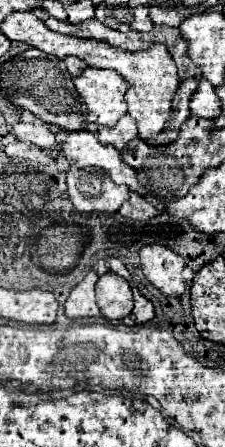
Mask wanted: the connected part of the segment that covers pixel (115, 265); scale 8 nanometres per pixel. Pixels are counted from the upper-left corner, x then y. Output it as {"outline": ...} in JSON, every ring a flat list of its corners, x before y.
{"outline":[[108,258,108,264,110,264,110,270,112,270,112,272,116,272,118,276,122,276,122,278,124,278,128,284,134,284,134,282,132,282,130,272,126,270,126,266,124,266,124,264,122,264,118,258]]}

